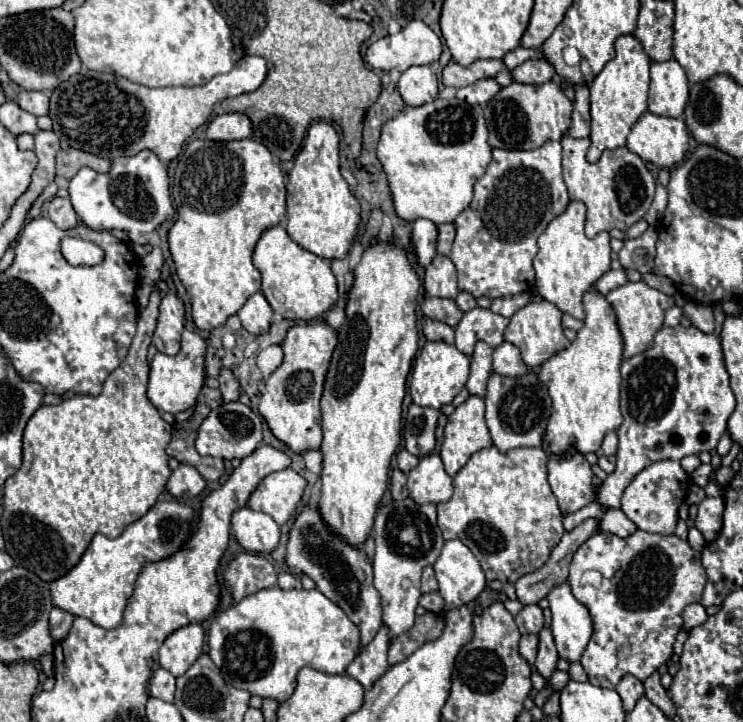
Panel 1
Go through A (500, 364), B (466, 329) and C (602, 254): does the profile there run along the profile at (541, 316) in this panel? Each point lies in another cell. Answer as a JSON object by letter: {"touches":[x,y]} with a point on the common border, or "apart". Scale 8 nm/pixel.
{"A":{"touches":[520,352]},"B":{"touches":[504,329]},"C":{"touches":[554,305]}}

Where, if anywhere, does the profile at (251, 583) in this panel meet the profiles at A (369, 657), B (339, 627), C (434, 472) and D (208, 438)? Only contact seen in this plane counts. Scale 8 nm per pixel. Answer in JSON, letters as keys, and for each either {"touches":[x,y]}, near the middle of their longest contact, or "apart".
{"A":"apart","B":{"touches":[254,592]},"C":"apart","D":"apart"}

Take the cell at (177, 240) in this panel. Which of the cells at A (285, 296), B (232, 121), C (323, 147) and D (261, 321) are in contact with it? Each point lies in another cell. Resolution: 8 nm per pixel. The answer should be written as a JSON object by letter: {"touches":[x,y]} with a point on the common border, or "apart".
{"A":{"touches":[253,251]},"B":{"touches":[228,140]},"C":{"touches":[285,200]},"D":{"touches":[245,301]}}

